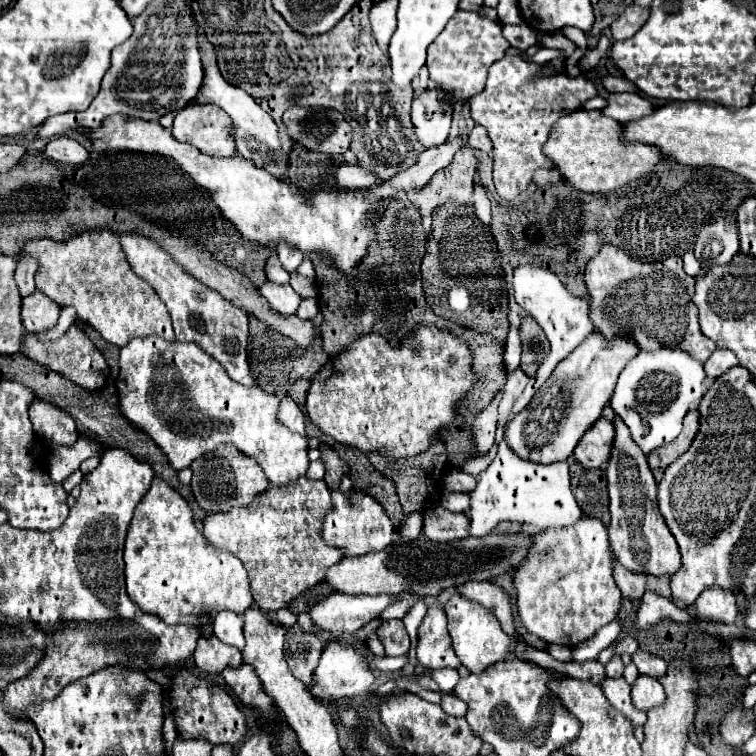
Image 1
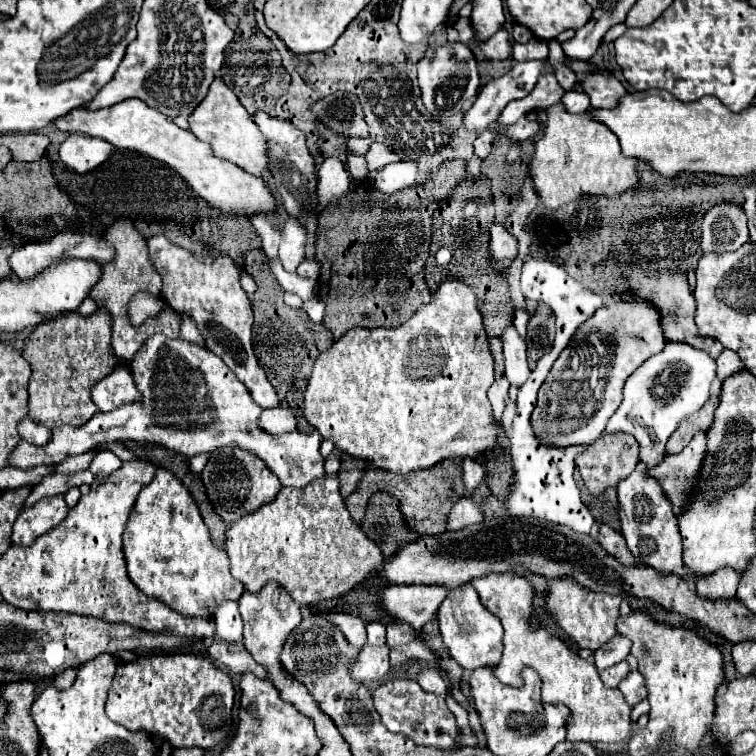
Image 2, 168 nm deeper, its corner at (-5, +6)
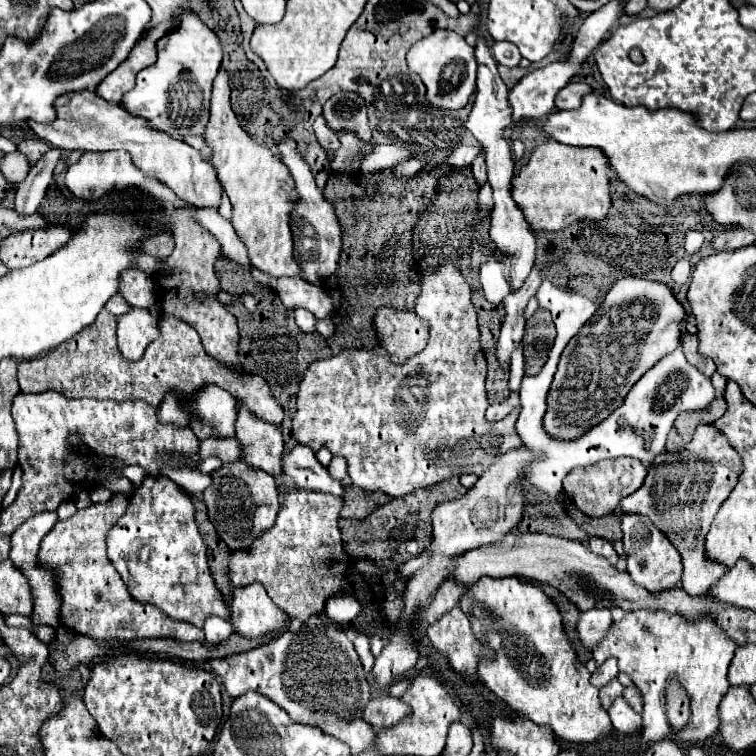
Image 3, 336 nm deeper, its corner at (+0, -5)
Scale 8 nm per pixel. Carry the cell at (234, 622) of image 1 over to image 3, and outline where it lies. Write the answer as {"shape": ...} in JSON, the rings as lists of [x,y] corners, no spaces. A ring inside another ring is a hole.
{"shape":[[[210,615],[204,621],[204,633],[206,633],[208,643],[222,643],[232,635],[232,625],[228,623],[228,619]]]}

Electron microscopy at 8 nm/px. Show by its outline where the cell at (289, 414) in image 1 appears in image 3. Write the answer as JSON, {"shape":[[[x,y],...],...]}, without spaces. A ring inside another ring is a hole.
{"shape":[[[234,437],[230,439],[206,439],[200,441],[200,457],[206,459],[208,455],[218,455],[226,463],[232,463],[240,457],[240,447]]]}

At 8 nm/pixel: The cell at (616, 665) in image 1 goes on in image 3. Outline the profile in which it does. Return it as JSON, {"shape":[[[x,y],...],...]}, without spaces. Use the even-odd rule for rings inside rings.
{"shape":[[[612,679],[608,685],[604,685],[602,689],[600,689],[600,703],[602,703],[602,707],[604,709],[610,709],[610,705],[614,703],[614,699],[622,693],[622,685],[620,685],[620,681],[618,679]]]}

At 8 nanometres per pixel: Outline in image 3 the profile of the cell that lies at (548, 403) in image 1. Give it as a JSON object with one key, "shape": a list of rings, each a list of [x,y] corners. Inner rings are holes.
{"shape":[[[624,277],[614,283],[608,291],[604,303],[598,307],[596,315],[578,331],[576,337],[566,345],[558,371],[554,375],[550,393],[548,393],[548,411],[544,415],[544,429],[556,439],[578,439],[588,429],[604,421],[614,409],[618,409],[632,389],[632,385],[662,357],[672,353],[682,335],[682,321],[686,321],[688,313],[678,303],[674,291],[658,281],[644,281],[634,277]]]}

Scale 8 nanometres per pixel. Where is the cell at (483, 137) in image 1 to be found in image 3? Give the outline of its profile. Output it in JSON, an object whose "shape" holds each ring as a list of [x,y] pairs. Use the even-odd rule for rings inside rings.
{"shape":[[[480,153],[474,163],[472,163],[472,173],[474,173],[474,179],[476,183],[482,187],[486,183],[486,161],[484,161],[484,153]]]}

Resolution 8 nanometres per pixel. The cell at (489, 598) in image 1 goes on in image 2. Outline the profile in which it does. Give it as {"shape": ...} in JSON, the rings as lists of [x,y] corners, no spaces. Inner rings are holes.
{"shape":[[[515,572],[489,574],[473,580],[471,584],[477,590],[483,606],[493,612],[505,628],[505,650],[499,666],[495,668],[495,676],[503,684],[521,686],[523,680],[519,672],[523,666],[531,666],[543,680],[543,702],[565,704],[571,710],[571,716],[567,718],[567,740],[589,744],[615,744],[629,740],[633,728],[633,708],[625,702],[623,694],[617,688],[607,688],[601,682],[595,664],[581,660],[561,638],[549,634],[547,630],[533,630],[529,626],[535,590],[523,576],[517,576]]]}

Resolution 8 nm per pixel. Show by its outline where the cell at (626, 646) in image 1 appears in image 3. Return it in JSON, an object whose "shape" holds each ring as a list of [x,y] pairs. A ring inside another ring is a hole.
{"shape":[[[608,659],[606,663],[602,663],[602,665],[596,669],[596,673],[592,673],[590,683],[600,689],[600,687],[604,687],[608,681],[612,681],[616,675],[618,675],[618,663],[616,663],[616,659]]]}

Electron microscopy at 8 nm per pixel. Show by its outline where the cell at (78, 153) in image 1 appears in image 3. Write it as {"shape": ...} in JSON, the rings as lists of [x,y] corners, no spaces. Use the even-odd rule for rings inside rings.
{"shape":[[[106,151],[106,153],[84,153],[78,163],[70,165],[66,171],[66,187],[68,191],[84,201],[96,201],[112,191],[126,189],[142,189],[146,183],[146,175],[134,167],[130,155],[126,151]]]}

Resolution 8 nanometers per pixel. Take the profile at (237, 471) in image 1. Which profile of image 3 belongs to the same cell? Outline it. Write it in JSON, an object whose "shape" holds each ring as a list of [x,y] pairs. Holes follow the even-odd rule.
{"shape":[[[242,461],[224,463],[216,473],[212,473],[212,485],[202,493],[202,499],[208,507],[212,525],[232,551],[250,547],[264,531],[272,527],[280,509],[278,489],[272,475],[250,469]]]}

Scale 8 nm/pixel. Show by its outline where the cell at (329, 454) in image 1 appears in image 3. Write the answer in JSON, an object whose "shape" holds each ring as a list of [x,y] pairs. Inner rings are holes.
{"shape":[[[362,491],[362,493],[356,493],[356,497],[344,501],[344,509],[342,509],[340,515],[346,517],[346,519],[366,519],[372,511],[386,505],[388,501],[390,501],[390,497],[384,495],[384,493]]]}

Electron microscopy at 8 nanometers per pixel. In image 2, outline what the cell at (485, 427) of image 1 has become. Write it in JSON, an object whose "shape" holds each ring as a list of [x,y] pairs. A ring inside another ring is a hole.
{"shape":[[[501,378],[489,388],[489,400],[491,400],[491,406],[493,406],[493,416],[497,420],[501,420],[501,416],[503,416],[507,398],[509,398],[509,382],[505,378]]]}

